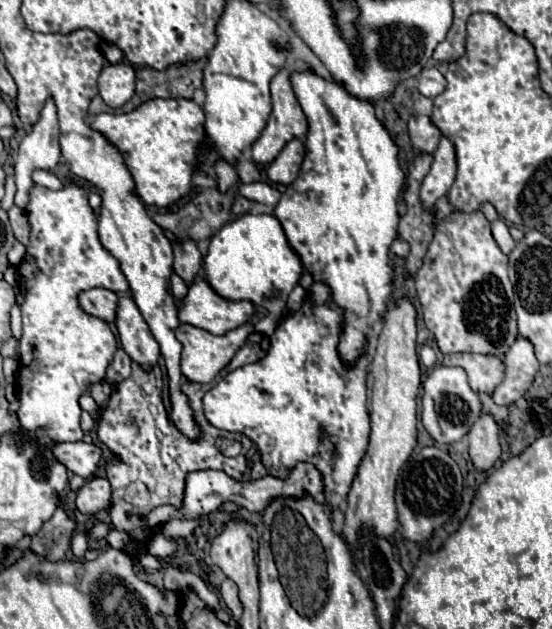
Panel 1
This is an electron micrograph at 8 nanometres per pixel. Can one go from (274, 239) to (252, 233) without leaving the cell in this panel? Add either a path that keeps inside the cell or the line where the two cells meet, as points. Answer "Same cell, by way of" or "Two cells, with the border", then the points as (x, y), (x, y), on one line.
Same cell, by way of (274, 237)

